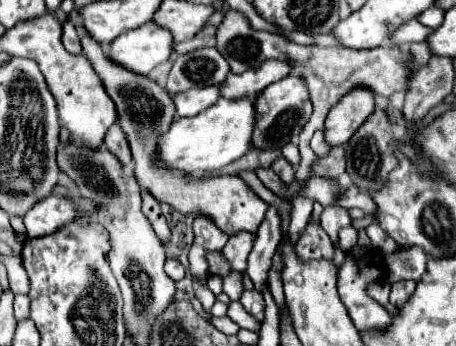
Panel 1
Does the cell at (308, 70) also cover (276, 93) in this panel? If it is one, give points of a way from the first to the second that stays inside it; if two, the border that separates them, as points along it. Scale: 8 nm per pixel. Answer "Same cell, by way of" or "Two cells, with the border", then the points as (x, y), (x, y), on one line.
Two cells, with the border (294, 71), (297, 73), (297, 76), (301, 77), (304, 80), (304, 83), (307, 85), (309, 98), (312, 104), (311, 117)

